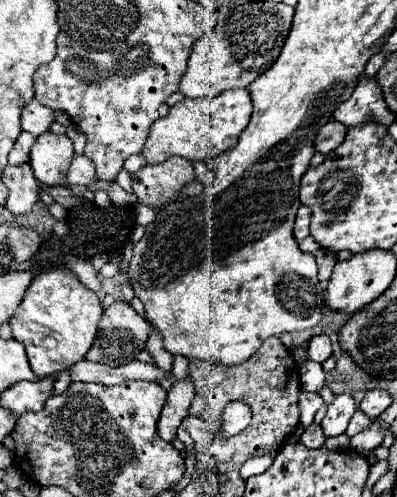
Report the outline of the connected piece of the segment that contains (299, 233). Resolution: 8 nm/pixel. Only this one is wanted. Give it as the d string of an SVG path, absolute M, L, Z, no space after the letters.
M302 205L298 209L298 215L296 215L296 223L294 223L294 237L298 241L306 239L310 233L308 233L308 225L310 225L310 209L306 205Z

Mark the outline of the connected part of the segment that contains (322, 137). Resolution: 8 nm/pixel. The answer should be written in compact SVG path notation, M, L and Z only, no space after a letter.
M330 121L330 123L326 123L322 129L320 129L320 133L318 133L318 137L316 137L316 151L318 153L330 153L330 151L334 151L342 141L344 141L344 135L346 135L346 127L342 127L342 123L336 123L336 121Z

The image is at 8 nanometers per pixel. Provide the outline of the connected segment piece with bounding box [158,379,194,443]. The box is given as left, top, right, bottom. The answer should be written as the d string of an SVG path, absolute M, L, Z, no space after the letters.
M192 379L176 381L174 387L168 391L166 405L160 413L158 421L158 435L166 443L172 443L176 439L176 429L180 427L182 419L188 417L188 407L194 399L194 385Z

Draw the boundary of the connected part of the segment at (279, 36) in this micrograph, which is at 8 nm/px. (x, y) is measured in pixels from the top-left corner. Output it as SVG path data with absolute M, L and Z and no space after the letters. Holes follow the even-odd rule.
M244 1L244 5L222 7L216 29L196 41L188 69L180 81L180 91L186 97L216 97L228 89L246 89L278 59L290 33L292 15L292 7L268 1ZM224 9L228 15L224 15Z

